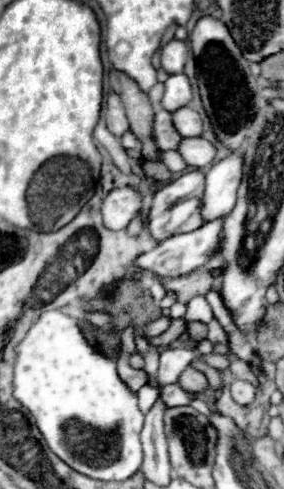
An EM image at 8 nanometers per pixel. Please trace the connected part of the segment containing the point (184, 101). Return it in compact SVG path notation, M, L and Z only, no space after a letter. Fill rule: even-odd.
M175 74L175 76L169 76L167 82L165 82L165 94L163 94L163 108L169 110L169 112L175 112L183 106L187 106L193 98L193 92L191 92L191 84L189 84L189 78L185 74Z

